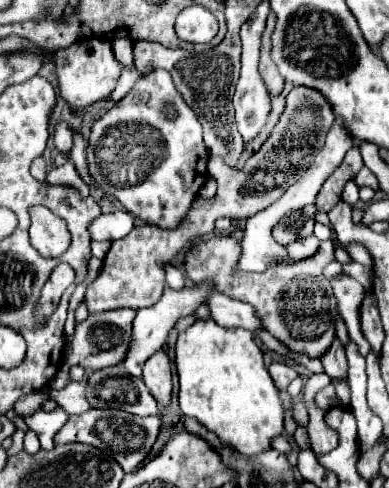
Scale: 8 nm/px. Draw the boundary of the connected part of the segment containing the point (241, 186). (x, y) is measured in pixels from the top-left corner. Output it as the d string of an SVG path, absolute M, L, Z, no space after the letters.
M293 88L287 96L287 108L275 126L271 138L255 152L243 168L231 170L220 156L210 158L207 171L219 184L219 192L211 200L197 198L181 224L173 230L165 230L159 226L135 226L129 236L115 240L107 258L103 260L103 270L99 278L87 286L87 304L89 312L105 312L117 308L147 308L153 306L165 290L165 274L163 264L167 264L179 250L183 250L193 238L205 236L215 228L217 218L245 220L259 210L273 204L291 184L295 184L307 166L313 162L317 152L323 146L323 140L335 122L333 110L317 90L311 88Z

